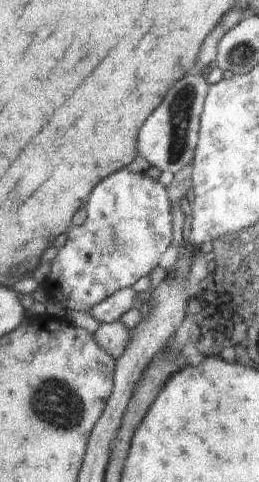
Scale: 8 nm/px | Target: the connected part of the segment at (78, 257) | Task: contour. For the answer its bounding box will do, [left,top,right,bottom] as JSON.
[45,168,173,313]

